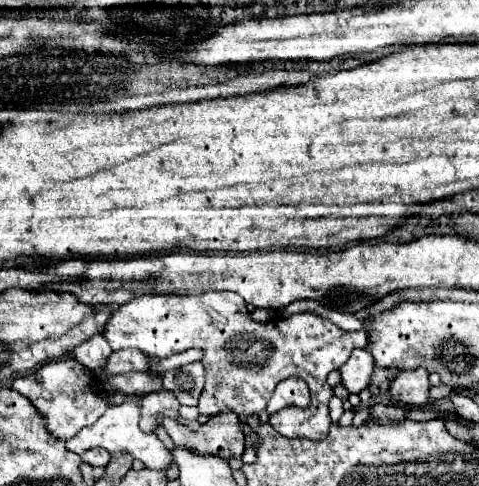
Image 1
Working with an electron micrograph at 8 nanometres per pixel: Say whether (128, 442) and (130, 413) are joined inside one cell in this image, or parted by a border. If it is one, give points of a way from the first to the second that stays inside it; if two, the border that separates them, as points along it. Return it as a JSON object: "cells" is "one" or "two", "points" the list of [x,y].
{"cells":"one","points":[[122,427]]}

